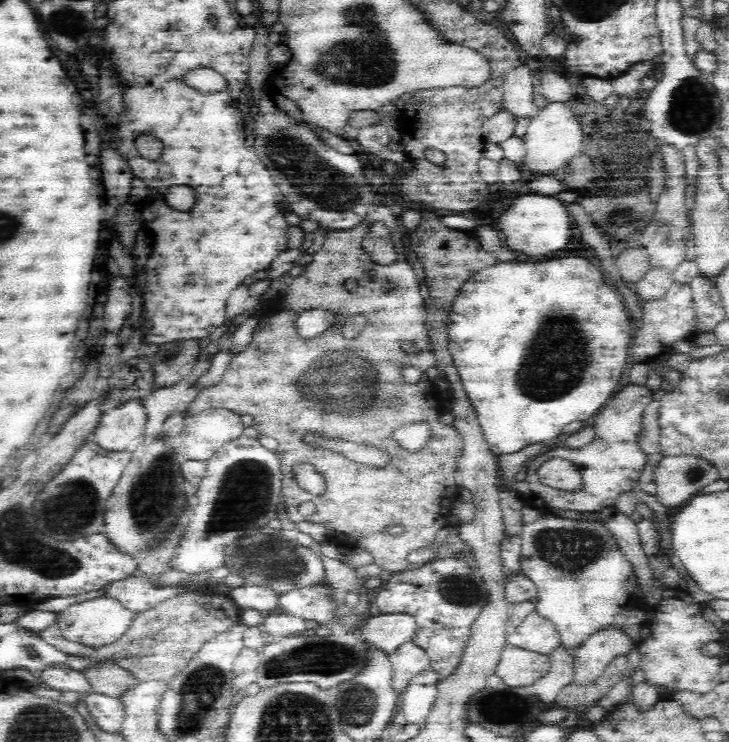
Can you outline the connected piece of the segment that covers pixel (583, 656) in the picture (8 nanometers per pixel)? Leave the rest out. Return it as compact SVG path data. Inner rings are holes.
M610 624L600 632L590 634L590 638L586 638L574 650L574 682L590 684L598 680L598 676L616 656L628 656L632 648L632 638L624 634L616 624Z

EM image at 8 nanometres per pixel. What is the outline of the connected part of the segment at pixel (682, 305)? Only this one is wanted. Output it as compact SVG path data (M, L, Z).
M672 284L672 288L666 292L666 296L662 300L642 302L642 326L640 326L640 330L634 330L630 360L634 364L654 362L658 356L670 352L678 340L694 340L692 338L692 334L696 330L694 312L696 312L694 294L688 284Z

